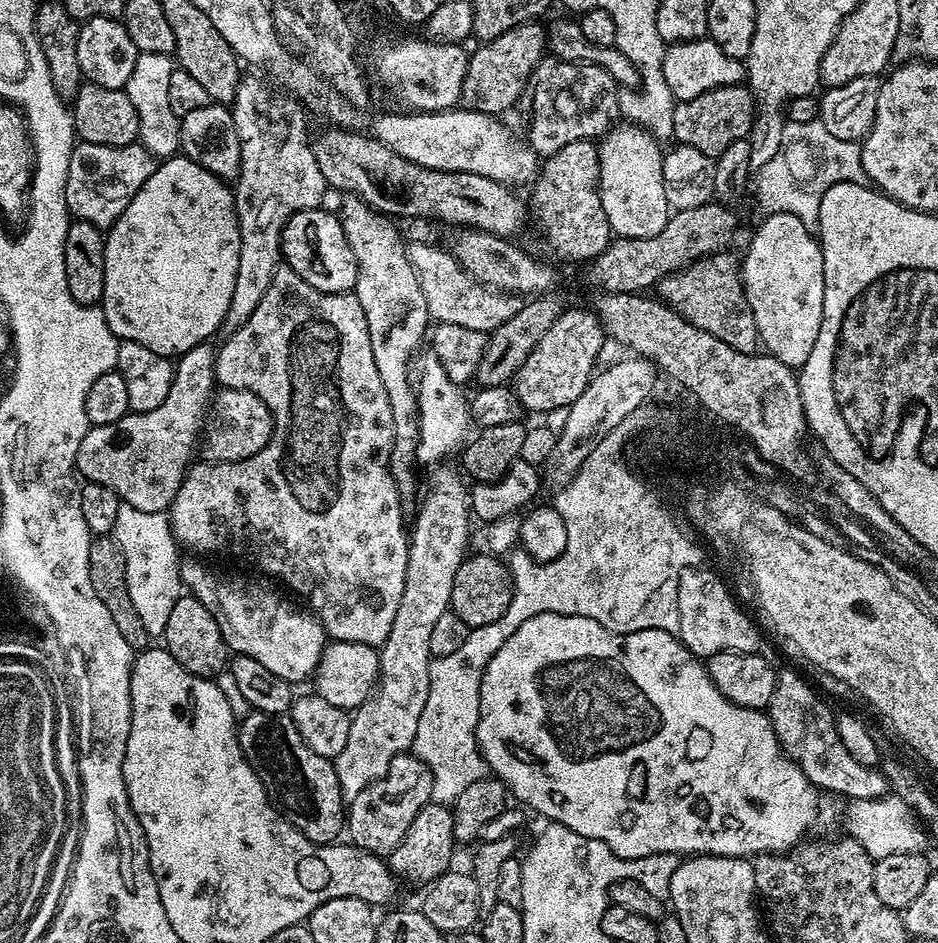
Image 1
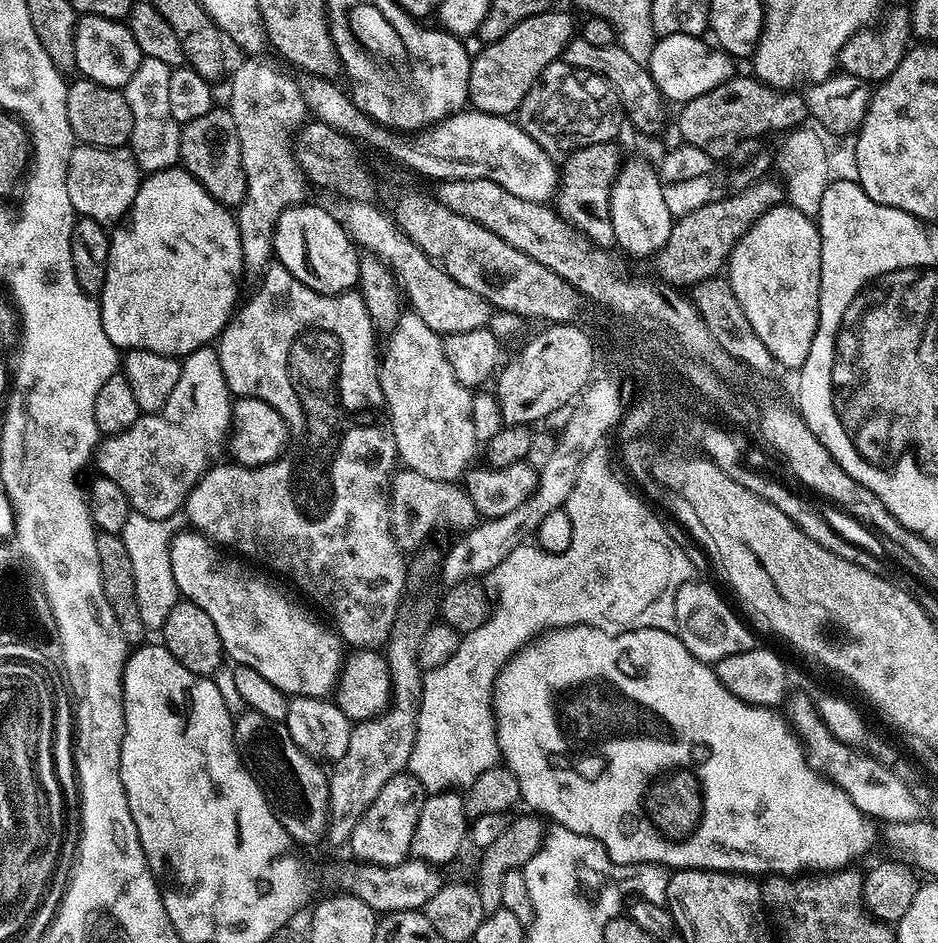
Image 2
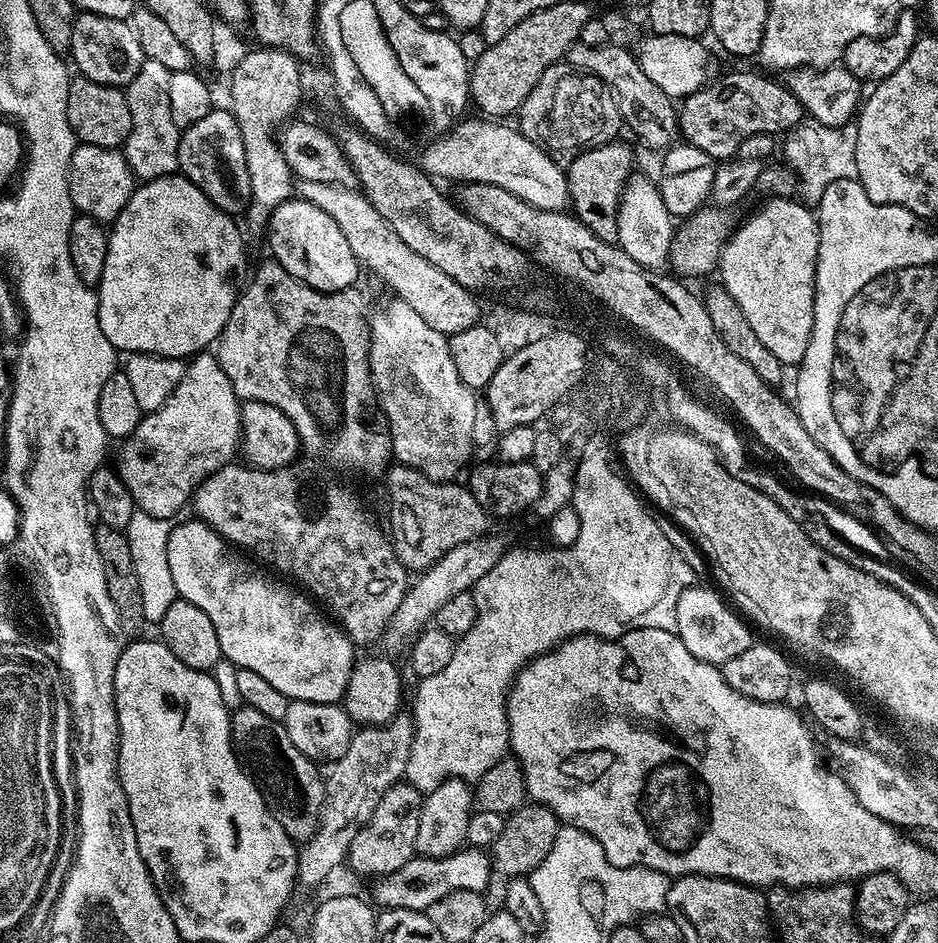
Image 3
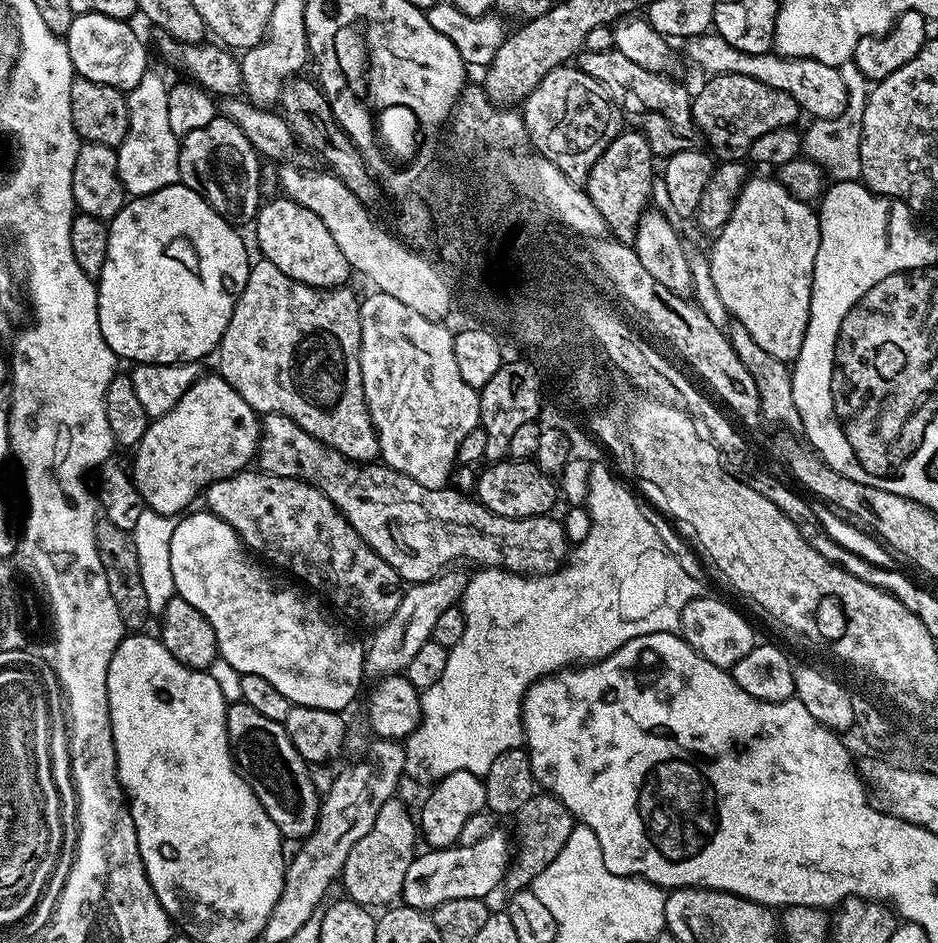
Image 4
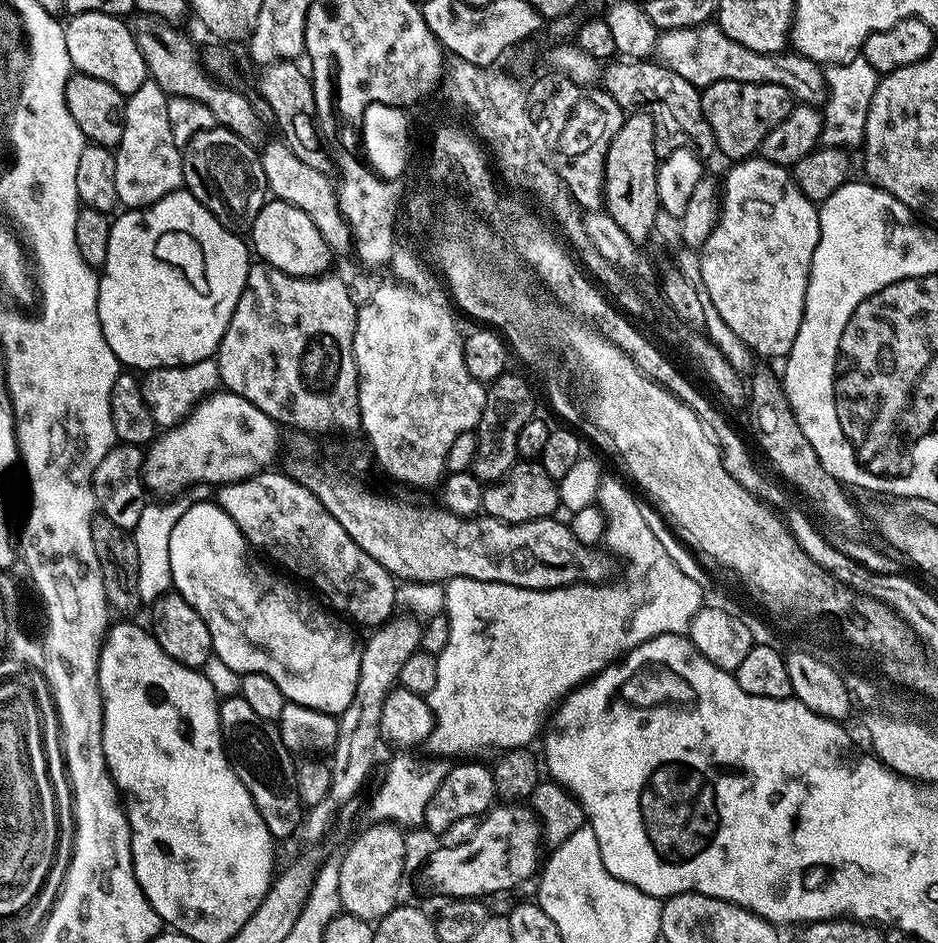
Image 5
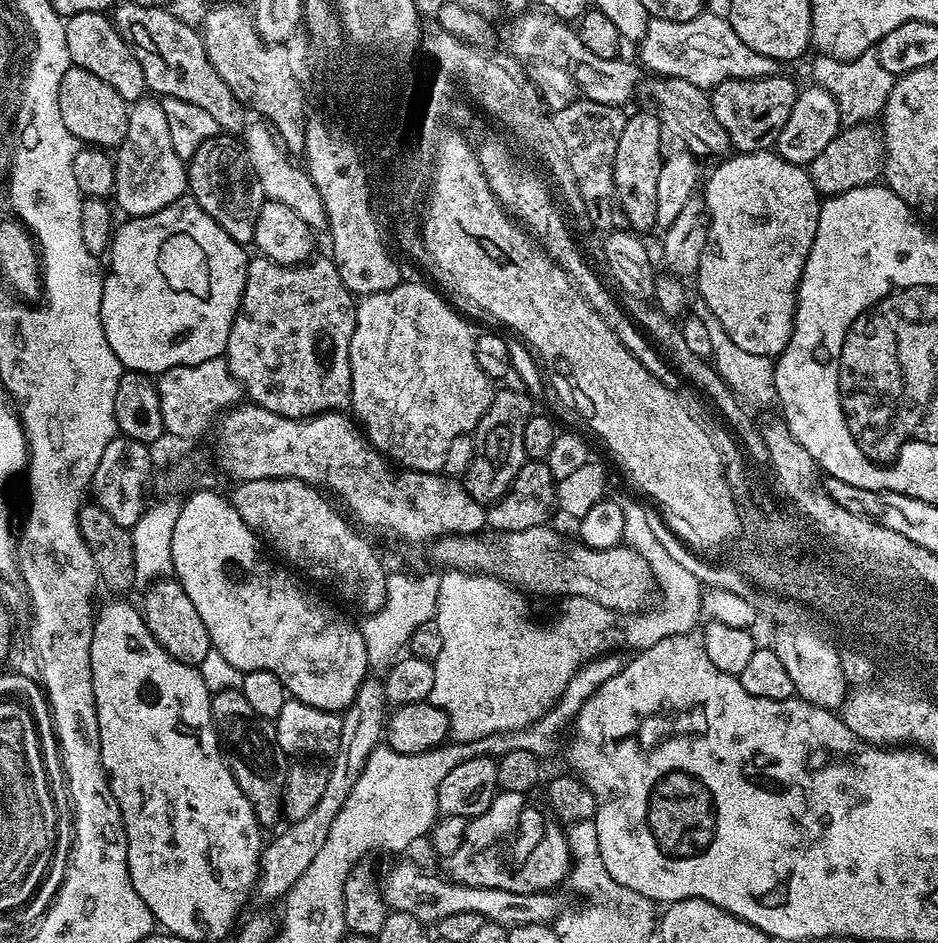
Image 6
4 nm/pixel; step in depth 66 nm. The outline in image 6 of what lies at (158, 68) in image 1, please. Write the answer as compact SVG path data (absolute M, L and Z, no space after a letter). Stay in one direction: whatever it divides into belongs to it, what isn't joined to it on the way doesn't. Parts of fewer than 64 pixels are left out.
M141 98L129 107L126 138L120 143L114 159L114 202L117 209L121 209L127 217L144 217L156 213L181 199L189 189L188 169L185 161L174 152L166 110L162 110L159 99Z

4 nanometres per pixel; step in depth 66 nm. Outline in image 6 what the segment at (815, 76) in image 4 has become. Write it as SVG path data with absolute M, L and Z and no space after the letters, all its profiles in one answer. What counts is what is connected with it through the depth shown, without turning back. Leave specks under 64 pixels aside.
M706 10L698 18L690 18L690 22L666 22L665 20L649 19L646 26L646 34L638 41L640 48L639 63L645 69L649 68L649 73L663 78L682 78L682 82L690 82L690 86L698 86L705 90L718 87L727 80L761 80L767 76L777 75L781 71L781 61L774 58L766 58L766 54L758 54L734 34L734 26L730 26L727 15L715 16L712 10Z

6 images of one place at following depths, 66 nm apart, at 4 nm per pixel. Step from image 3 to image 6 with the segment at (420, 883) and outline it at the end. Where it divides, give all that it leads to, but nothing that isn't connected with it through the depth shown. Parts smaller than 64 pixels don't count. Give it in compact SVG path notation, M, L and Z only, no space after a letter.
M500 792L481 816L471 817L462 838L462 846L458 846L458 850L447 857L447 875L466 886L510 890L518 894L546 892L555 889L555 884L563 885L572 866L572 851L568 849L565 829L556 822L547 824L543 814L534 805L528 804L528 799L522 792Z

